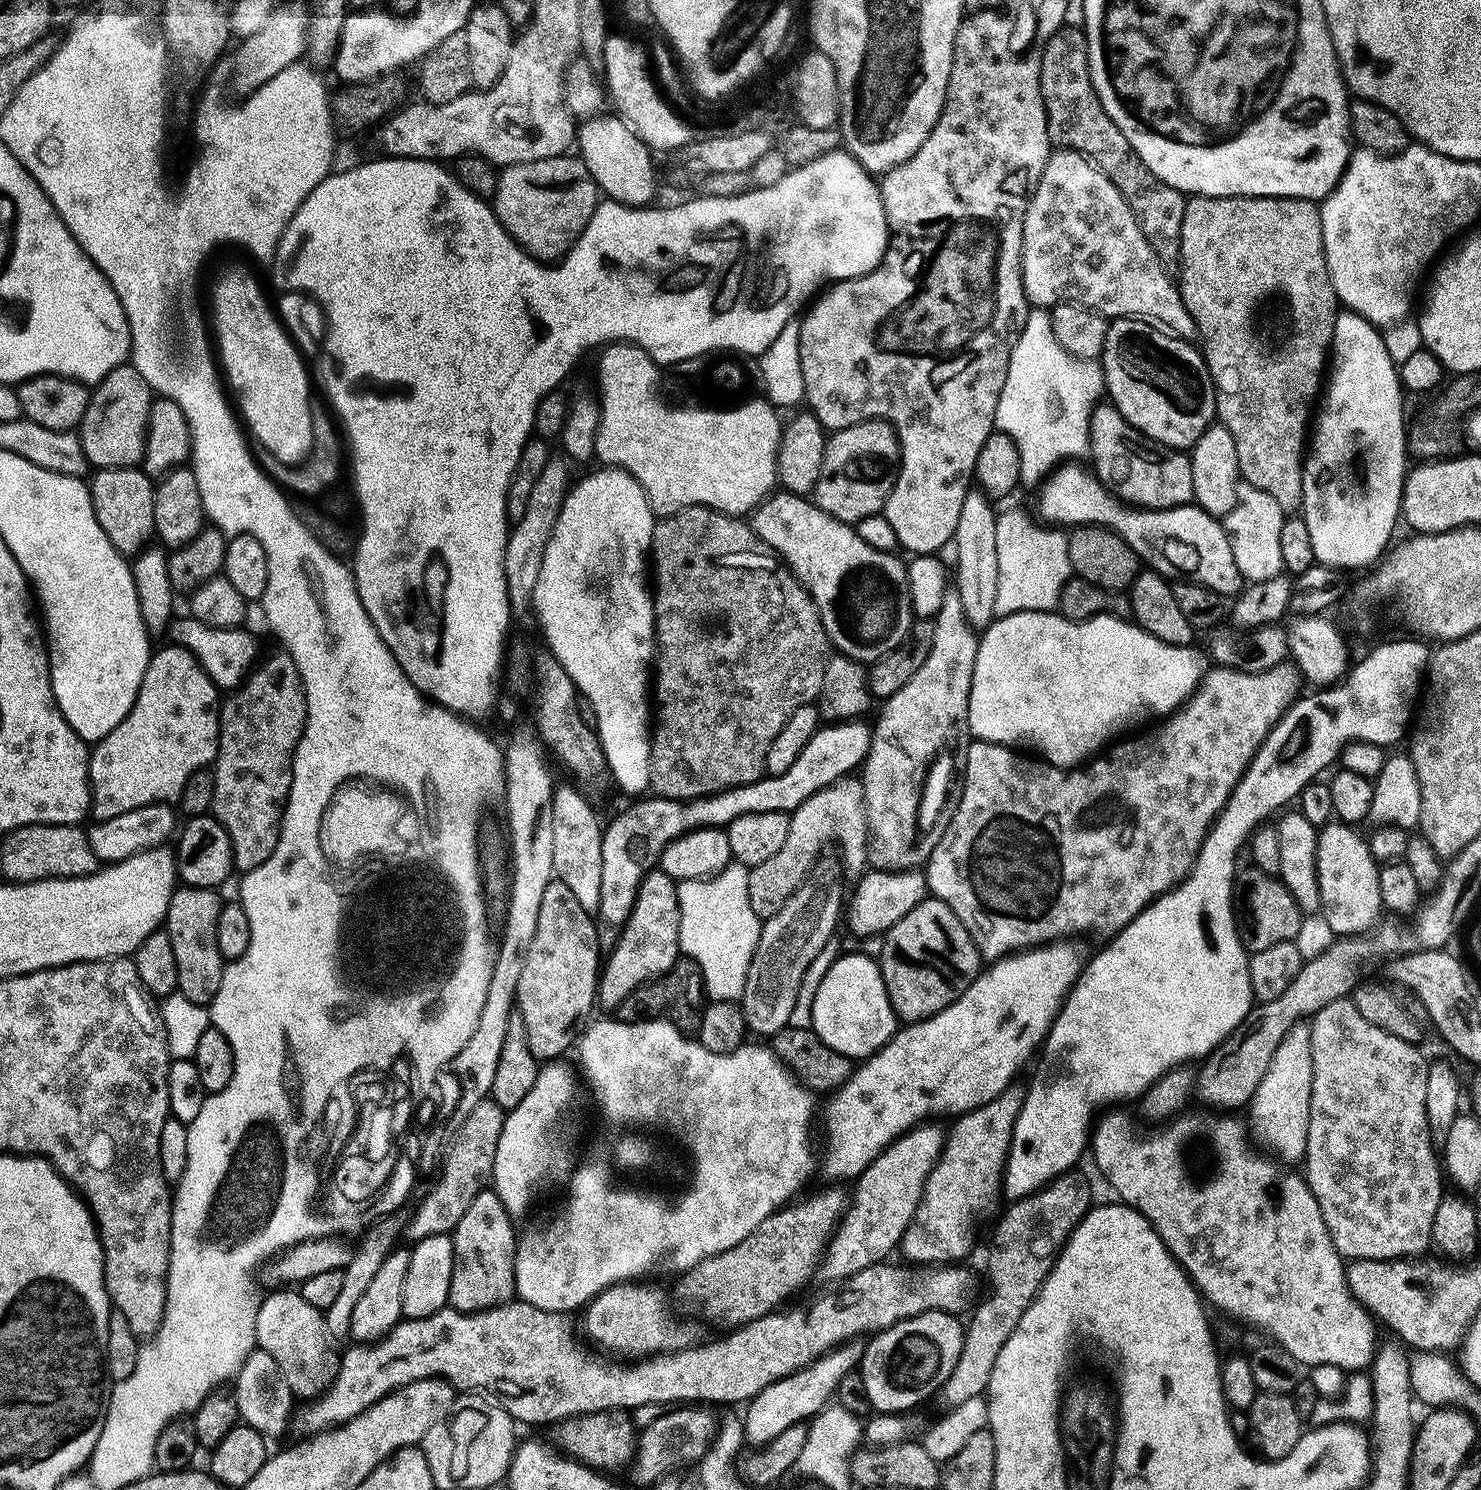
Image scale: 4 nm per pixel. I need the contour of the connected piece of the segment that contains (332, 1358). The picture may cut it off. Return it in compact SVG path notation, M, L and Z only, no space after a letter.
M282 1288L268 1295L256 1316L254 1314L257 1345L274 1358L277 1371L291 1392L305 1400L311 1399L317 1395L317 1382L331 1383L339 1369L339 1355L332 1350L327 1321L319 1309L301 1298L299 1291Z

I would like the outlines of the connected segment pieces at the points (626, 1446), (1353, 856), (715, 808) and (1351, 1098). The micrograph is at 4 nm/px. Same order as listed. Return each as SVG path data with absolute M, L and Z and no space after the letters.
M605 1410L583 1412L581 1416L565 1416L563 1420L551 1425L551 1443L573 1460L590 1468L616 1474L619 1468L626 1467L637 1455L638 1428L632 1425L632 1420L626 1413L624 1410Z
M1333 822L1324 825L1319 829L1318 850L1316 851L1316 877L1318 886L1322 894L1322 917L1328 923L1328 928L1340 938L1349 936L1363 936L1375 929L1381 923L1382 905L1380 903L1380 891L1378 890L1378 878L1380 877L1380 868L1375 858L1372 857L1372 851L1368 848L1368 841L1364 836L1360 837L1355 827L1343 822Z
M860 718L848 719L841 723L825 723L816 729L816 733L806 742L802 754L794 758L794 766L777 776L765 775L759 780L750 782L746 786L727 788L725 792L716 792L712 796L700 796L697 800L671 800L661 796L649 795L647 798L640 798L620 811L608 824L603 827L602 838L602 877L601 877L601 901L599 910L594 914L596 922L596 933L598 934L601 951L609 952L620 937L620 932L629 920L634 902L637 900L637 892L640 889L641 878L647 872L657 867L660 855L664 847L671 840L677 840L686 832L693 832L695 828L724 828L734 818L742 818L742 814L762 814L763 812L787 812L792 813L806 798L810 798L818 790L829 787L837 780L843 780L849 774L861 767L870 750L872 741L871 727Z
M1350 998L1343 1000L1335 1000L1326 1006L1322 1006L1322 1010L1318 1010L1316 1015L1311 1017L1310 1027L1312 1033L1310 1034L1310 1050L1312 1051L1312 1061L1314 1062L1314 1082L1312 1083L1312 1093L1310 1094L1310 1126L1308 1127L1308 1137L1306 1138L1306 1150L1304 1151L1304 1159L1302 1161L1302 1175L1308 1181L1308 1189L1314 1194L1314 1198L1318 1202L1318 1206L1323 1212L1323 1218L1328 1226L1329 1232L1332 1234L1332 1241L1340 1246L1350 1241L1350 1256L1354 1258L1363 1258L1369 1260L1397 1260L1412 1258L1421 1255L1427 1247L1430 1248L1432 1244L1432 1227L1434 1226L1435 1211L1442 1199L1442 1191L1440 1192L1440 1172L1442 1176L1442 1164L1438 1159L1437 1149L1434 1147L1432 1141L1430 1126L1427 1122L1426 1112L1426 1086L1429 1069L1429 1061L1424 1061L1424 1056L1419 1051L1421 1050L1417 1045L1410 1042L1402 1042L1402 1038L1394 1038L1394 1034L1386 1034L1386 1030L1382 1030L1378 1026L1374 1026L1371 1022L1366 1022L1366 1018L1362 1018L1362 1014L1358 1014L1358 1006L1354 1006L1354 1002Z

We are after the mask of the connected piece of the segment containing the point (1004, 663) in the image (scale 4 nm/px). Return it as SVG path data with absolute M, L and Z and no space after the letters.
M1055 611L1016 612L994 619L983 629L979 641L968 699L967 731L972 731L971 735L978 740L1031 750L1047 763L1065 770L1095 757L1116 738L1111 736L1151 716L1171 716L1191 696L1202 675L1195 647L1179 648L1162 642L1135 622L1118 616L1094 616L1077 622Z

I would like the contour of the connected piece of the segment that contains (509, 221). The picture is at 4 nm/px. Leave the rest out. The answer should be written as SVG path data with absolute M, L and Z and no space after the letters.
M565 154L501 167L490 207L525 252L541 262L556 262L575 246L597 203L598 189L590 170L579 155Z

